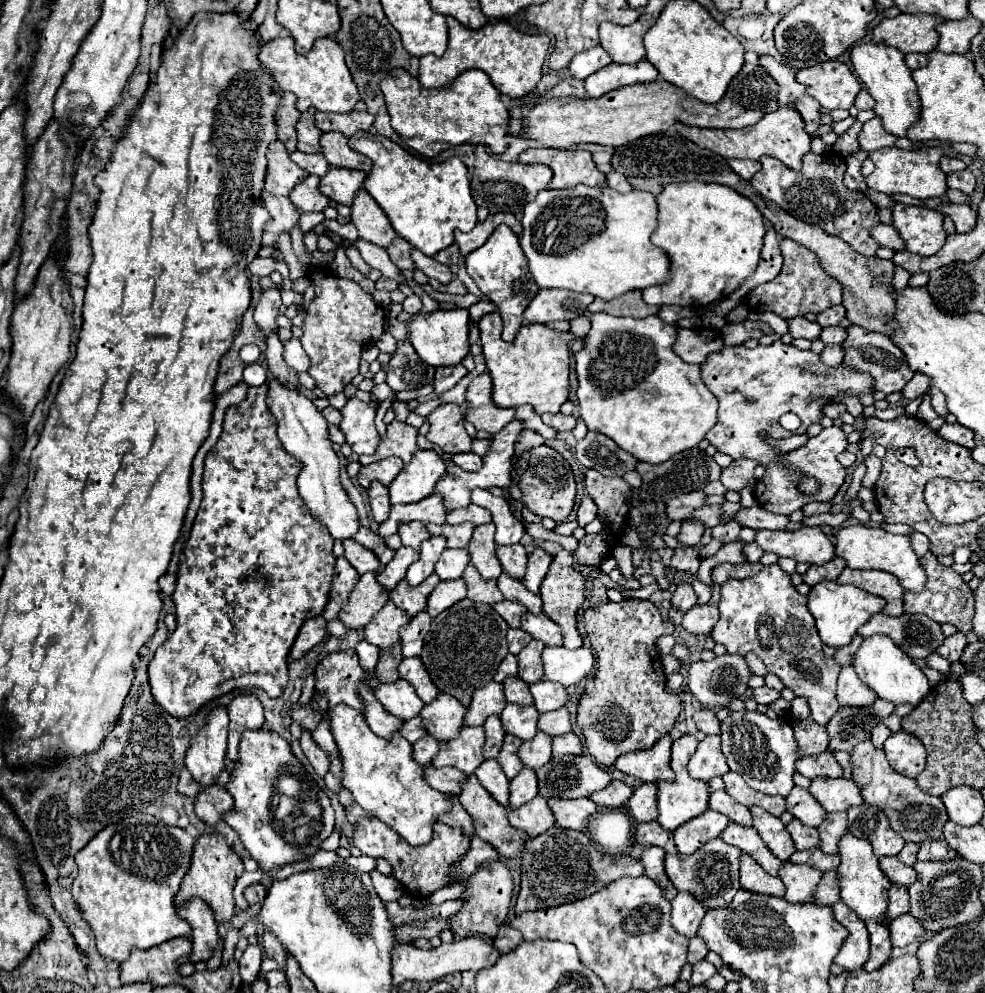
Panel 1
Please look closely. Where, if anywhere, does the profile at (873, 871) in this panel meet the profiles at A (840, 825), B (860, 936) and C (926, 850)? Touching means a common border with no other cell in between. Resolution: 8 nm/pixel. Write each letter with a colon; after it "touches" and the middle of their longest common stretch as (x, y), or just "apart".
A: touches (839, 841)
B: touches (852, 910)
C: apart

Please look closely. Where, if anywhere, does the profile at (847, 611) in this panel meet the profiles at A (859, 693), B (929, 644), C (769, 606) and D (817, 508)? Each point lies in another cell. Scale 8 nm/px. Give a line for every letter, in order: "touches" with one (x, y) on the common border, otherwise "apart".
A: apart
B: touches (868, 619)
C: touches (814, 620)
D: apart

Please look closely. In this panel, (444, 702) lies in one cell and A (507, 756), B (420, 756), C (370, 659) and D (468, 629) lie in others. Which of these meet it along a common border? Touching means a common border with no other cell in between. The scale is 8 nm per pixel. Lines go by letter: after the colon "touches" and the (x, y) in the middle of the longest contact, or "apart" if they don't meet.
A: apart
B: touches (434, 737)
C: apart
D: touches (454, 697)

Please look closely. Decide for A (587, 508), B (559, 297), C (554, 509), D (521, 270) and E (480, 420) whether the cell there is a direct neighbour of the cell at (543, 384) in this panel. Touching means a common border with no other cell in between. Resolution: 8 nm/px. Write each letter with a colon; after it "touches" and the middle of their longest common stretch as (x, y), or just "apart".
A: apart
B: touches (535, 322)
C: apart
D: touches (502, 329)
E: touches (492, 391)

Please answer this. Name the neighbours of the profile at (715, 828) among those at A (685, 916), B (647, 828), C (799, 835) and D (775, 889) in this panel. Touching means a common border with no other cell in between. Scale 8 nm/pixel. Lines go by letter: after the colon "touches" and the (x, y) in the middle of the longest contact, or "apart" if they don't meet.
A: apart
B: touches (675, 842)
C: apart
D: apart

